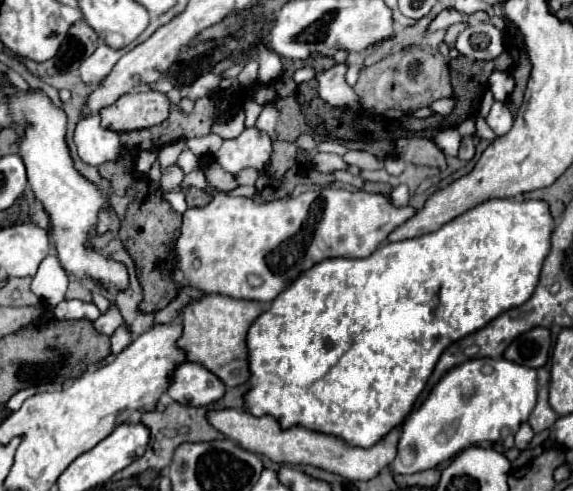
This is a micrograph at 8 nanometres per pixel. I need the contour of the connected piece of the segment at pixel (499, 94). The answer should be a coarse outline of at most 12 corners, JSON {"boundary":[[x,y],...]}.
{"boundary":[[506,72],[490,76],[494,100],[508,100],[514,80]]}

